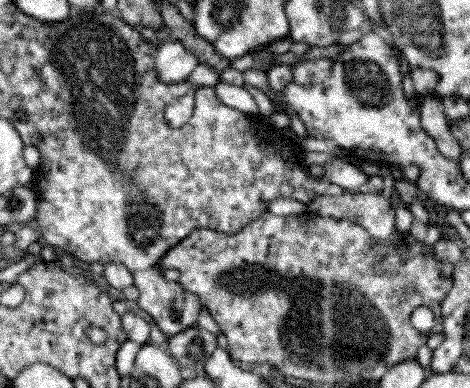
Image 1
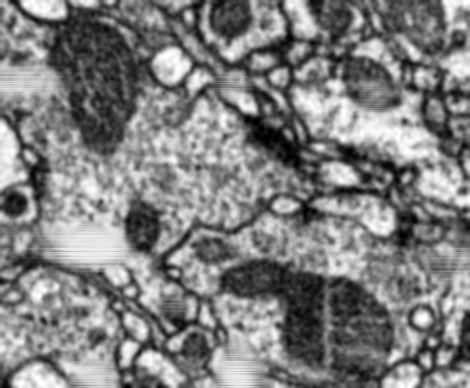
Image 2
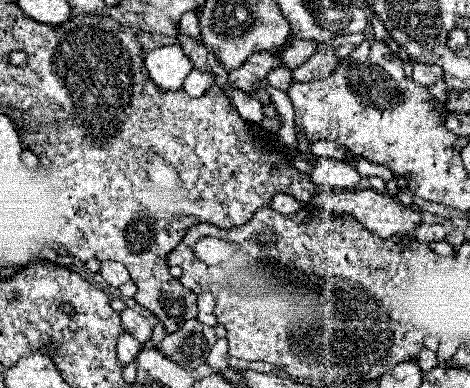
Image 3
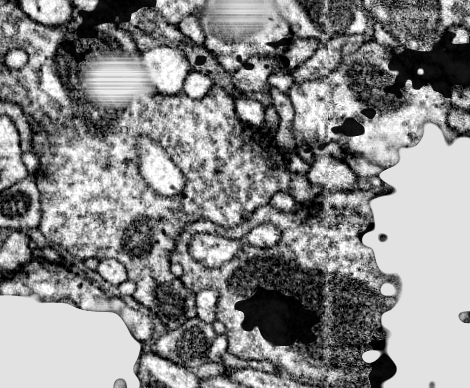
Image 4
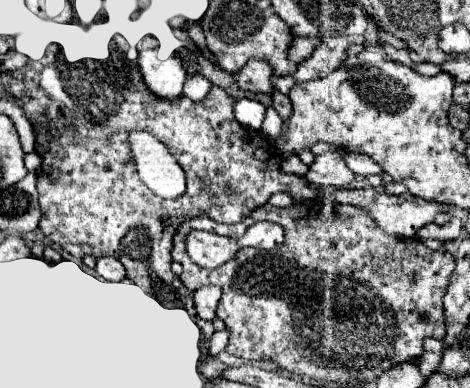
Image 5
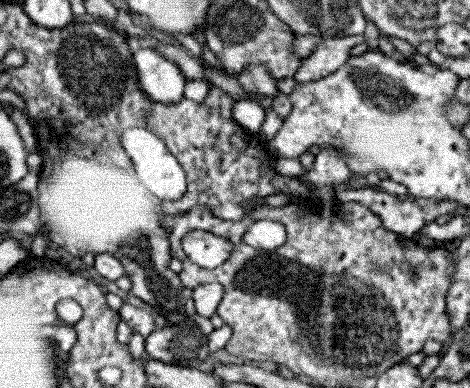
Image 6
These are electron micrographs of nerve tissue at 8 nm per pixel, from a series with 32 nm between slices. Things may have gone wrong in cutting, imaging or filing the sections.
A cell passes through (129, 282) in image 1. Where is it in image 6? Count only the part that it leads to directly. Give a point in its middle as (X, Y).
(109, 267)

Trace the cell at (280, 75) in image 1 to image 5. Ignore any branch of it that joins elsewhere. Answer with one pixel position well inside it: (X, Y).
(284, 85)

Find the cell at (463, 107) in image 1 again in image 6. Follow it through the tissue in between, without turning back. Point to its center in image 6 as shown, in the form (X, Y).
(467, 91)

